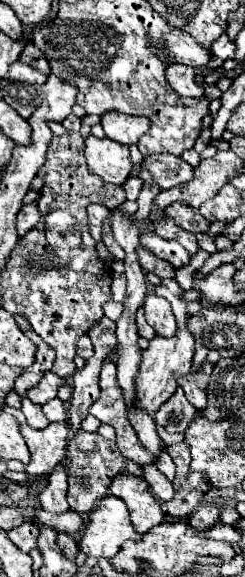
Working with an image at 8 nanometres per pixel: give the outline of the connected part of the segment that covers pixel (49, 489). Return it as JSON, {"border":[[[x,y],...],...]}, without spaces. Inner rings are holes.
{"border":[[[59,464],[53,472],[53,476],[49,478],[49,486],[43,488],[43,492],[39,494],[39,504],[43,510],[51,512],[51,514],[63,514],[65,510],[69,510],[67,504],[67,474],[63,464]]]}

